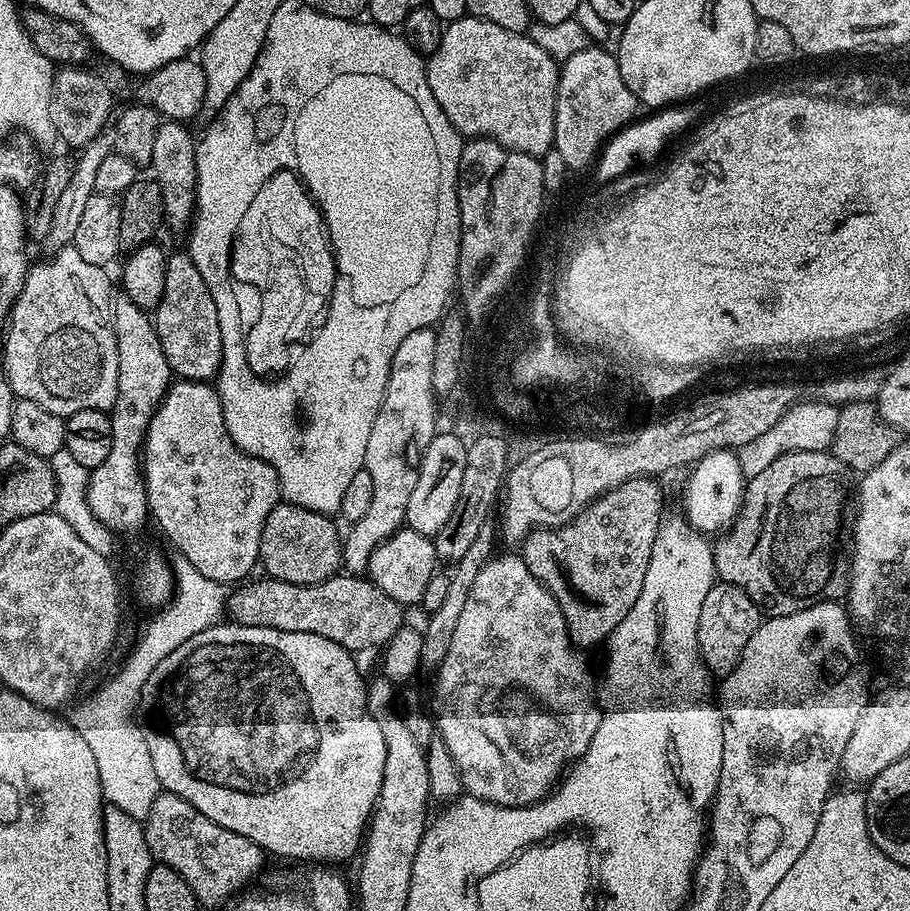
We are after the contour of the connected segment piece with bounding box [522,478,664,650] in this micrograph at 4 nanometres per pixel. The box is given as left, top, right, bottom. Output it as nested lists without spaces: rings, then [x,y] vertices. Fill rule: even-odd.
[[[652,478],[628,480],[622,486],[599,496],[583,508],[573,520],[559,528],[533,528],[524,539],[522,555],[530,574],[558,602],[568,623],[568,636],[577,649],[603,645],[618,622],[638,602],[642,582],[646,582],[646,566],[650,566],[650,550],[658,534],[664,512],[664,492]]]

